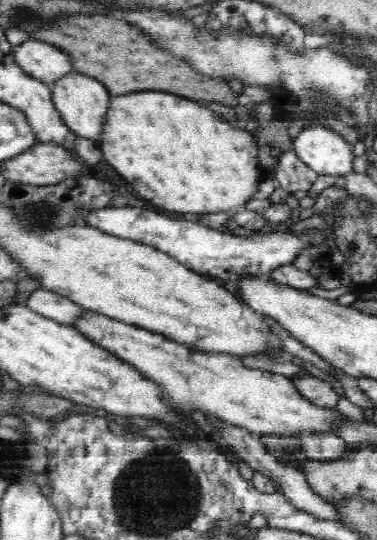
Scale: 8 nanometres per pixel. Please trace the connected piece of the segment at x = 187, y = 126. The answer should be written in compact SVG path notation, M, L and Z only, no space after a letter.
M144 91L134 95L114 97L114 107L109 107L110 115L105 115L104 131L97 143L104 156L130 185L138 187L138 193L146 197L160 197L162 209L178 213L218 213L236 205L244 205L252 199L260 187L258 169L258 147L252 143L248 130L240 131L220 121L220 117L188 99L180 99L170 93Z

